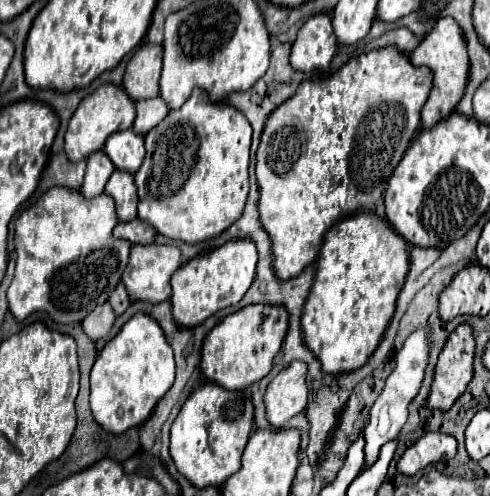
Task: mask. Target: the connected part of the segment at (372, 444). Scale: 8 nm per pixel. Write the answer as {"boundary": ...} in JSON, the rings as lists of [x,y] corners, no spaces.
{"boundary":[[[418,328],[414,330],[408,340],[404,342],[404,348],[398,352],[396,356],[396,368],[394,372],[388,376],[386,380],[386,386],[382,390],[382,394],[378,396],[378,400],[374,402],[372,410],[370,410],[370,418],[366,422],[366,428],[364,428],[364,438],[366,438],[366,448],[364,448],[364,454],[366,454],[366,466],[372,466],[378,456],[380,456],[380,448],[394,440],[402,426],[408,422],[408,406],[410,402],[418,396],[420,392],[420,386],[422,386],[422,380],[424,380],[424,372],[426,372],[426,366],[428,366],[428,358],[430,358],[430,348],[432,348],[432,338],[430,338],[430,328]]]}

